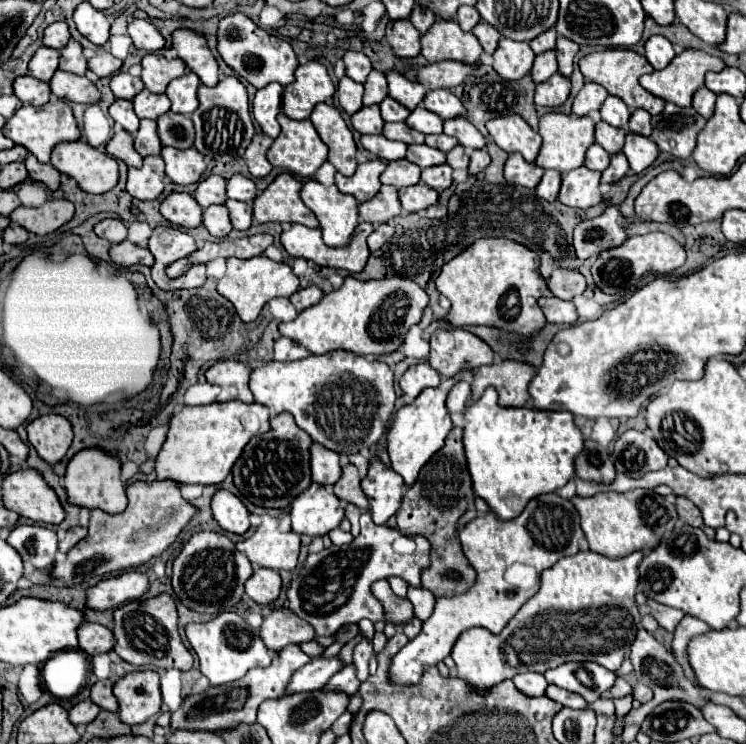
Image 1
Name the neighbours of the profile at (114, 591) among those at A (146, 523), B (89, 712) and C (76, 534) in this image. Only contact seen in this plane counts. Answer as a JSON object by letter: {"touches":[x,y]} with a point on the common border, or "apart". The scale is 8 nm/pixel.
{"A":{"touches":[130,569]},"B":"apart","C":"apart"}

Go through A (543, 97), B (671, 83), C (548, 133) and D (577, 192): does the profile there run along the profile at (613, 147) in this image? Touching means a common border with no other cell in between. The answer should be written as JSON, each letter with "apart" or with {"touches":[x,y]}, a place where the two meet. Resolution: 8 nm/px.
{"A":"apart","B":"apart","C":{"touches":[594,130]},"D":"apart"}

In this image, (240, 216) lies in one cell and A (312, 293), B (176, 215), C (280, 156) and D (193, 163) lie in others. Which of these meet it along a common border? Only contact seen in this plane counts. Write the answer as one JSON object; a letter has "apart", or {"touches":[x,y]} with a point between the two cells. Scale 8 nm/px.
{"A":"apart","B":"apart","C":"apart","D":"apart"}

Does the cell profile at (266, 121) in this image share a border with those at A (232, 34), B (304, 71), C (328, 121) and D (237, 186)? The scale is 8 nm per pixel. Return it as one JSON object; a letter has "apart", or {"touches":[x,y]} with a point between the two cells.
{"A":{"touches":[269,83]},"B":{"touches":[281,98]},"C":"apart","D":"apart"}

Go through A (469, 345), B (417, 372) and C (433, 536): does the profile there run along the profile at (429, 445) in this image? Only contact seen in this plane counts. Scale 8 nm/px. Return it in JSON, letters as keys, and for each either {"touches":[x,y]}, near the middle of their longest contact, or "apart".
{"A":{"touches":[457,373]},"B":{"touches":[425,388]},"C":{"touches":[427,461]}}

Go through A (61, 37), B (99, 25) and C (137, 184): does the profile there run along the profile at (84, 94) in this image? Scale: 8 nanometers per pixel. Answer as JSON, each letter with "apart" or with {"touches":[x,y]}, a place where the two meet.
{"A":"apart","B":"apart","C":"apart"}

